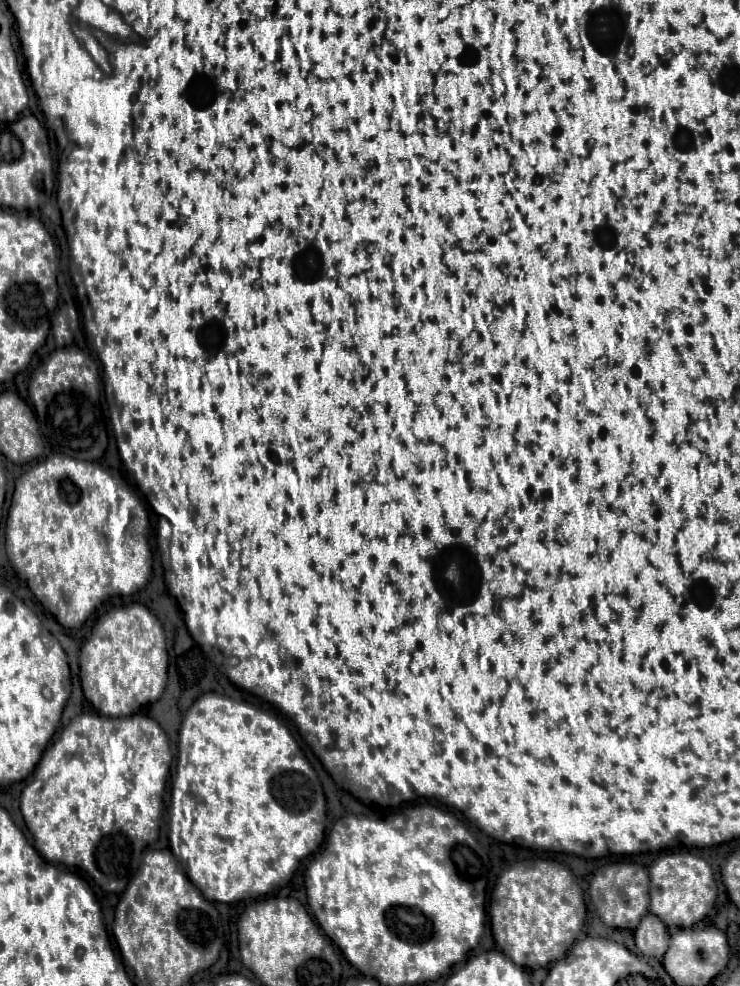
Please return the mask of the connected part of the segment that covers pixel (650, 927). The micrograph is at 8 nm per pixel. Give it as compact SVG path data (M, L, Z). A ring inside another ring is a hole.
M652 913L644 915L638 929L634 931L636 947L646 957L662 959L668 949L668 939L670 939L670 935L668 935L664 923Z

